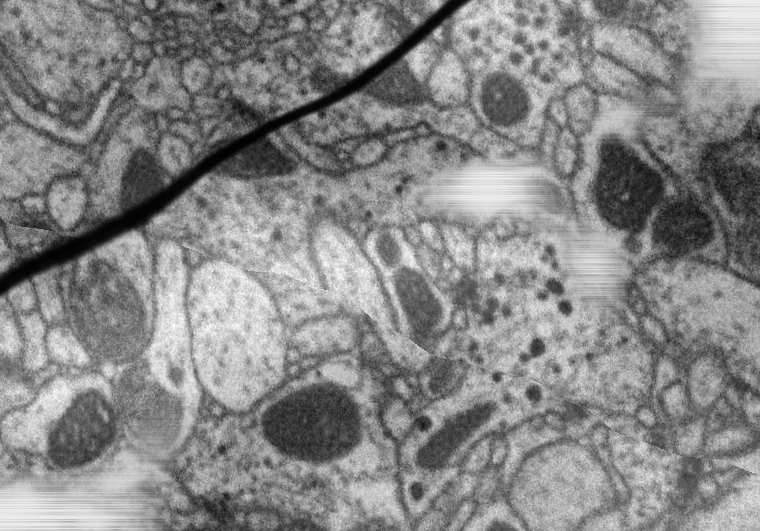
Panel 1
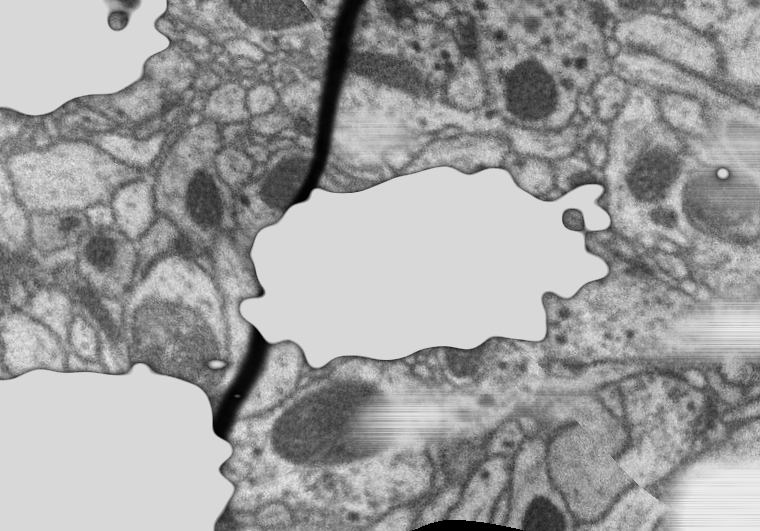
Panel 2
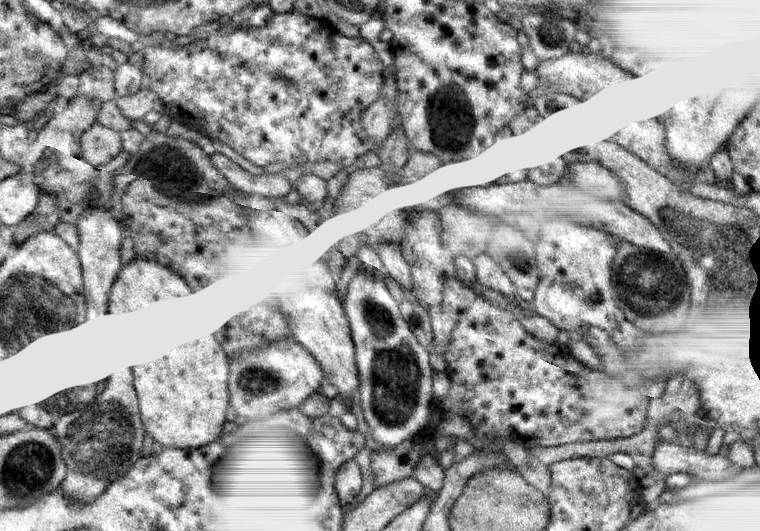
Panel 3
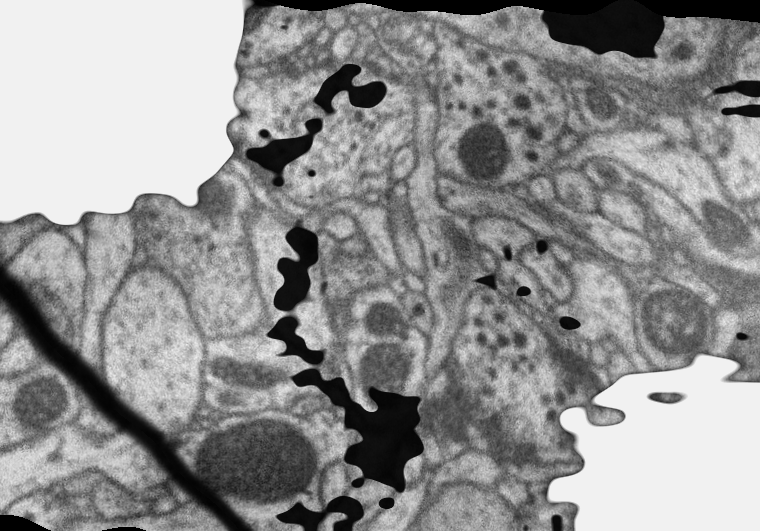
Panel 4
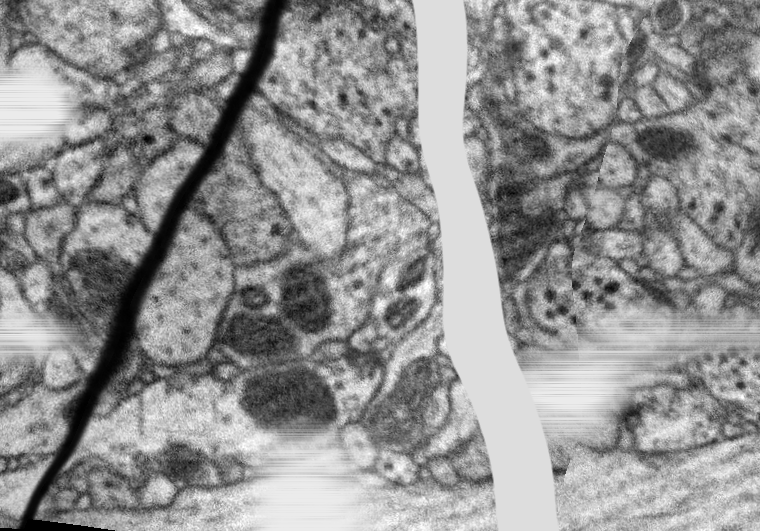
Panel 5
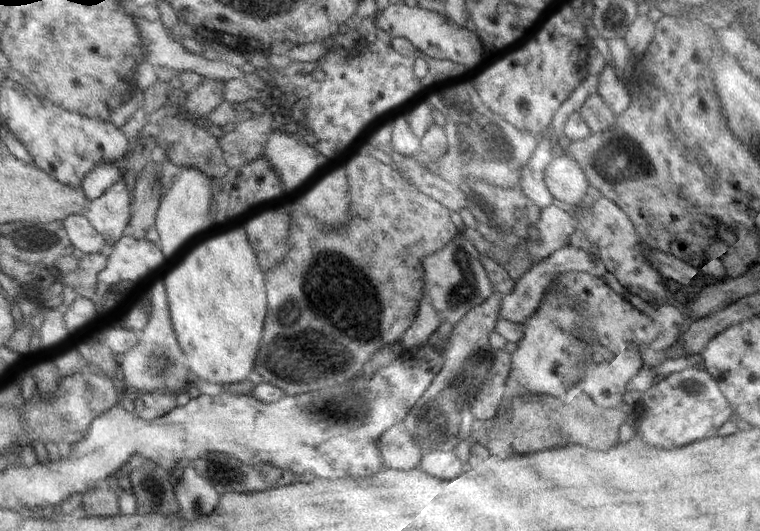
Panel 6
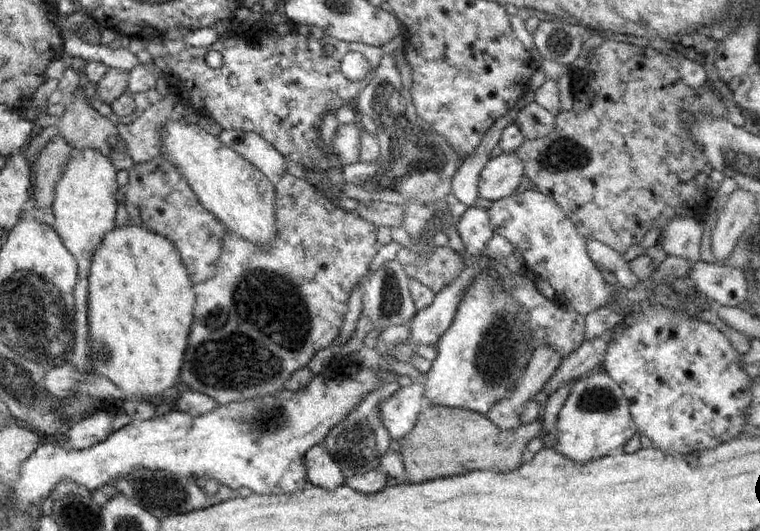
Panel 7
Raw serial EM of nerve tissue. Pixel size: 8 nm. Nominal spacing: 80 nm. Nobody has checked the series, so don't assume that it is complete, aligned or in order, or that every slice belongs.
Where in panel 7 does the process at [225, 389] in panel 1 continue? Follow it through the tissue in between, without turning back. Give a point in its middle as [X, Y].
[141, 302]

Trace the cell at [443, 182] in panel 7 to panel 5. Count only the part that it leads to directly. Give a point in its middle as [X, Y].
[517, 146]

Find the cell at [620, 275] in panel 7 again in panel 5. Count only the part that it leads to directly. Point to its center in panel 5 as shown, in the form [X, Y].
[711, 260]

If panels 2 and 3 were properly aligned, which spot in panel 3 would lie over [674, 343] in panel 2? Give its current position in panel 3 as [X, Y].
[605, 431]

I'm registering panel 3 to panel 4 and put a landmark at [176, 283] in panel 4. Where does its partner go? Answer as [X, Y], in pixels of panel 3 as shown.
[172, 261]

